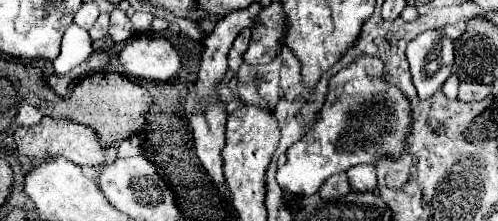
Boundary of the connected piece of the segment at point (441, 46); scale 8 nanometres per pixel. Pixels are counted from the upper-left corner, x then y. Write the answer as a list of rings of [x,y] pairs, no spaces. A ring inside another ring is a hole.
[[[424,31],[408,43],[406,57],[418,97],[424,101],[440,91],[444,81],[450,77],[454,45],[438,31]]]

